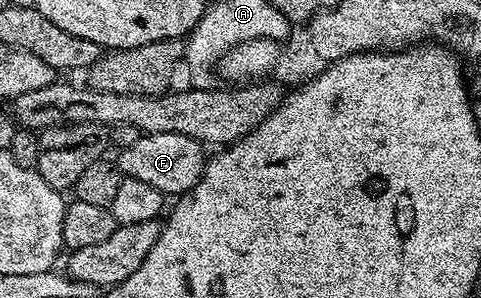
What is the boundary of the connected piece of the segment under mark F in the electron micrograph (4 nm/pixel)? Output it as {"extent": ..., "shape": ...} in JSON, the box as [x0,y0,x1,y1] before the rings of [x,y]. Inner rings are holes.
{"extent":[117,133,205,195],"shape":[[[145,133],[129,147],[119,149],[117,164],[124,177],[141,179],[141,183],[150,183],[164,195],[185,195],[201,179],[205,164],[205,146],[189,135],[176,133]]]}

